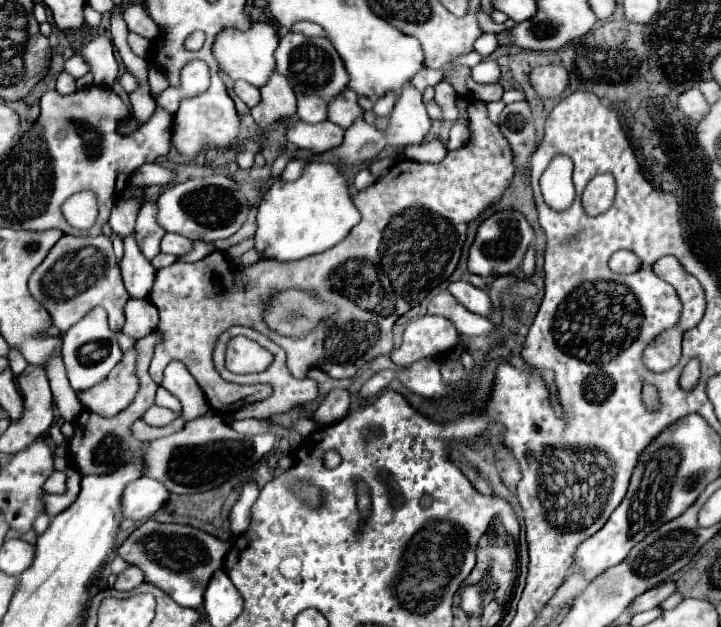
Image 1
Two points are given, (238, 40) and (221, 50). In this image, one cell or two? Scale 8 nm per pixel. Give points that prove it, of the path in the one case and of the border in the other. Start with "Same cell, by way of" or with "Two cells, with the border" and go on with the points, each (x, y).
Same cell, by way of (230, 49)

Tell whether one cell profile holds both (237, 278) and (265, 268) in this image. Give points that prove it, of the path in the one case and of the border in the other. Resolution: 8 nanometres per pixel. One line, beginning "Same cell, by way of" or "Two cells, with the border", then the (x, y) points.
Same cell, by way of (251, 277)

